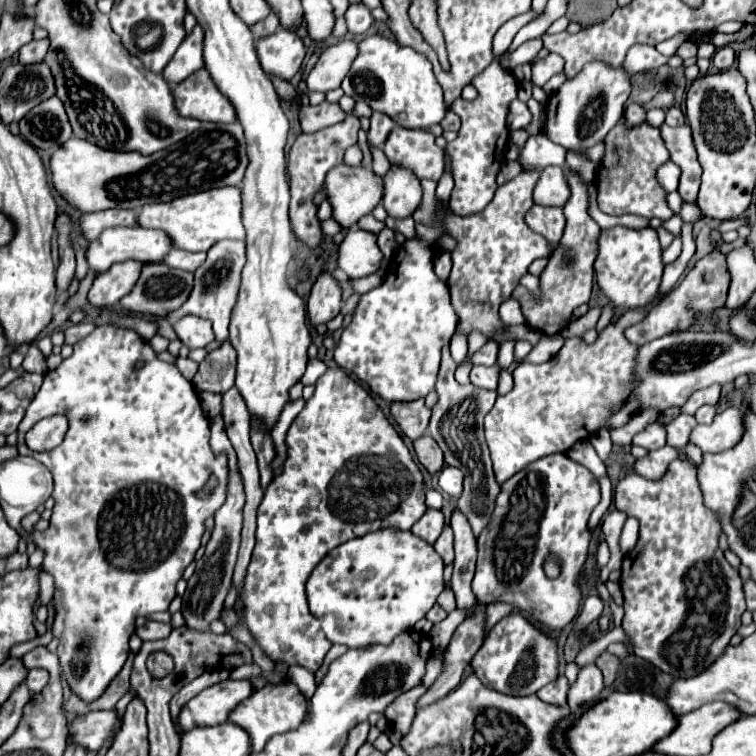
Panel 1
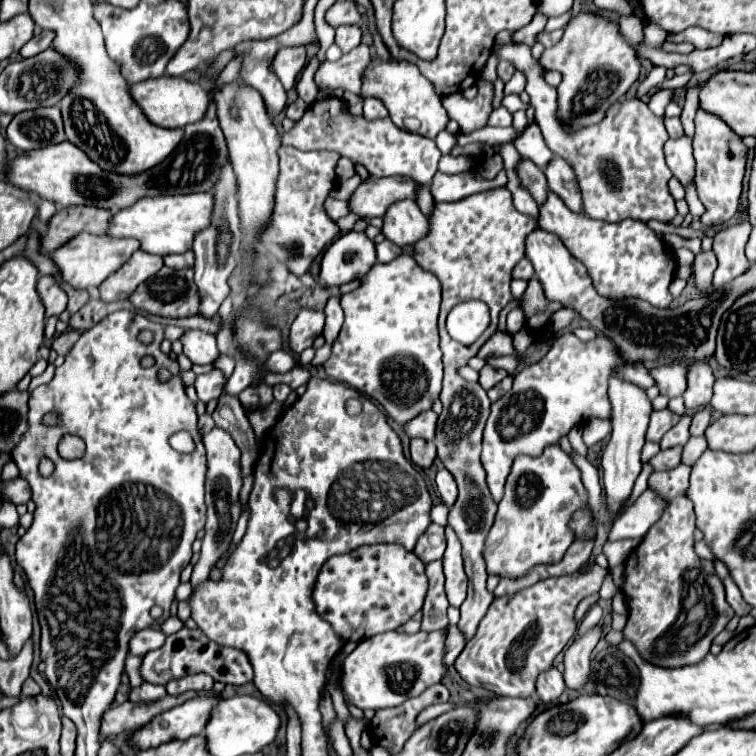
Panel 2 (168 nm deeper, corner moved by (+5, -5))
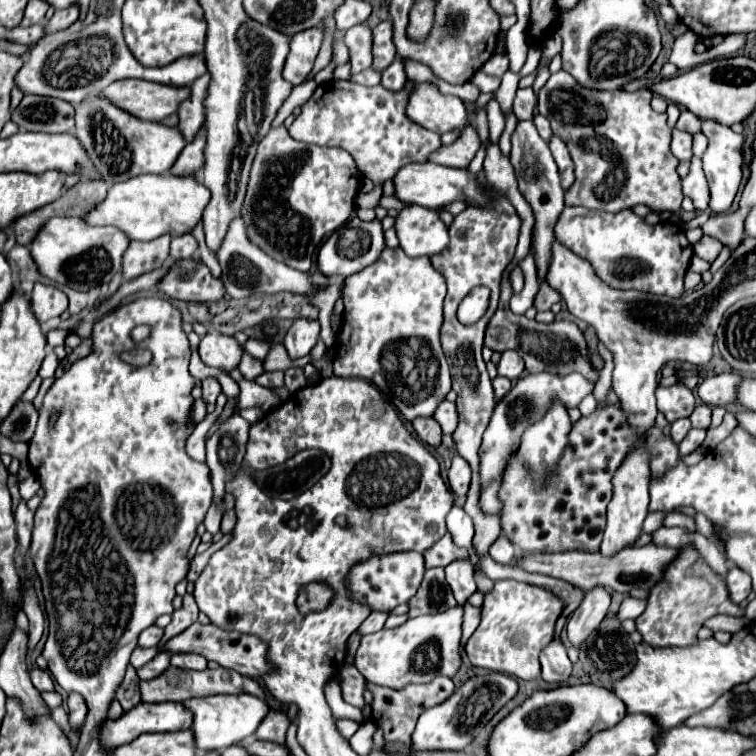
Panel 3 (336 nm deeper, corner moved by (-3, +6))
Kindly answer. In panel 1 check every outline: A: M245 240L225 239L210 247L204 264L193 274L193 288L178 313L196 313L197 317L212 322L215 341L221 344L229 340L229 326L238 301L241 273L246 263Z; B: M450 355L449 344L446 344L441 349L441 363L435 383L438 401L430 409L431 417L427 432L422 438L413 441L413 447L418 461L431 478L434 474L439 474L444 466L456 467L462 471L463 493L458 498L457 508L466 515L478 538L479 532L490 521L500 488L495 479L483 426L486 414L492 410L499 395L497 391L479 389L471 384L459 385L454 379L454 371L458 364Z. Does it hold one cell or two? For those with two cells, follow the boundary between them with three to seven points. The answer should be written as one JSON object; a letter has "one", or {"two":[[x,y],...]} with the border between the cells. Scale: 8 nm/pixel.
{"A":"one","B":{"two":[[426,433],[440,449],[445,465]]}}

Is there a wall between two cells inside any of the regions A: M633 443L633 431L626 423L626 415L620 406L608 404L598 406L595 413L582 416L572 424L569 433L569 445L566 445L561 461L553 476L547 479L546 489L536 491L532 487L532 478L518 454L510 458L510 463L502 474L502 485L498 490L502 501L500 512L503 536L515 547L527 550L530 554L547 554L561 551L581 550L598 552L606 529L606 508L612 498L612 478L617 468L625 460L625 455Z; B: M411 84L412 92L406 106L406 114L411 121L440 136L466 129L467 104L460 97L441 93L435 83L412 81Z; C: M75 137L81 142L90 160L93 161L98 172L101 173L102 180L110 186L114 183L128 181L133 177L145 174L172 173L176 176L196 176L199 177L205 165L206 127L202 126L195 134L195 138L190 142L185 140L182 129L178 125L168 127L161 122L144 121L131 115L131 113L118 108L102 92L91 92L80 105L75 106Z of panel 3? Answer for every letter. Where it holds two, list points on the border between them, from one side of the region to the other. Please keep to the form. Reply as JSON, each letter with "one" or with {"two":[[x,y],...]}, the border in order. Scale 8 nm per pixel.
{"A":"one","B":"one","C":{"two":[[187,141],[169,167],[169,171]]}}

